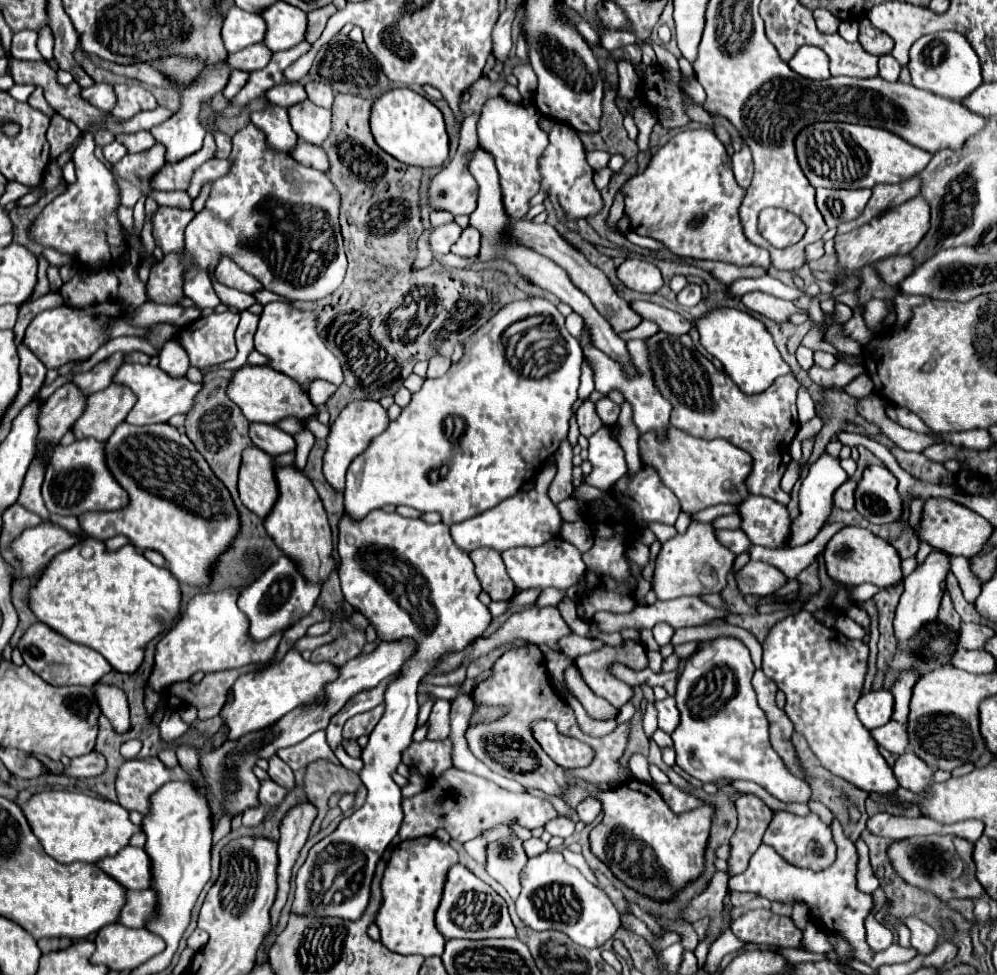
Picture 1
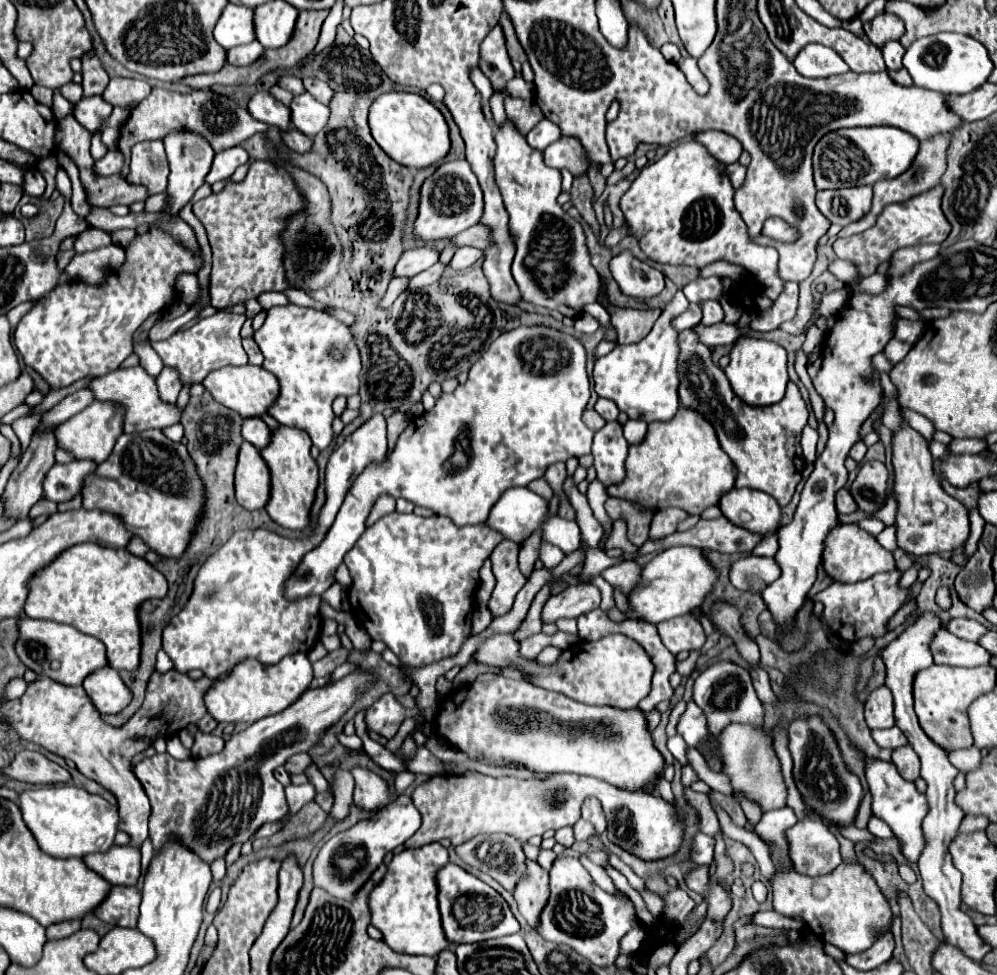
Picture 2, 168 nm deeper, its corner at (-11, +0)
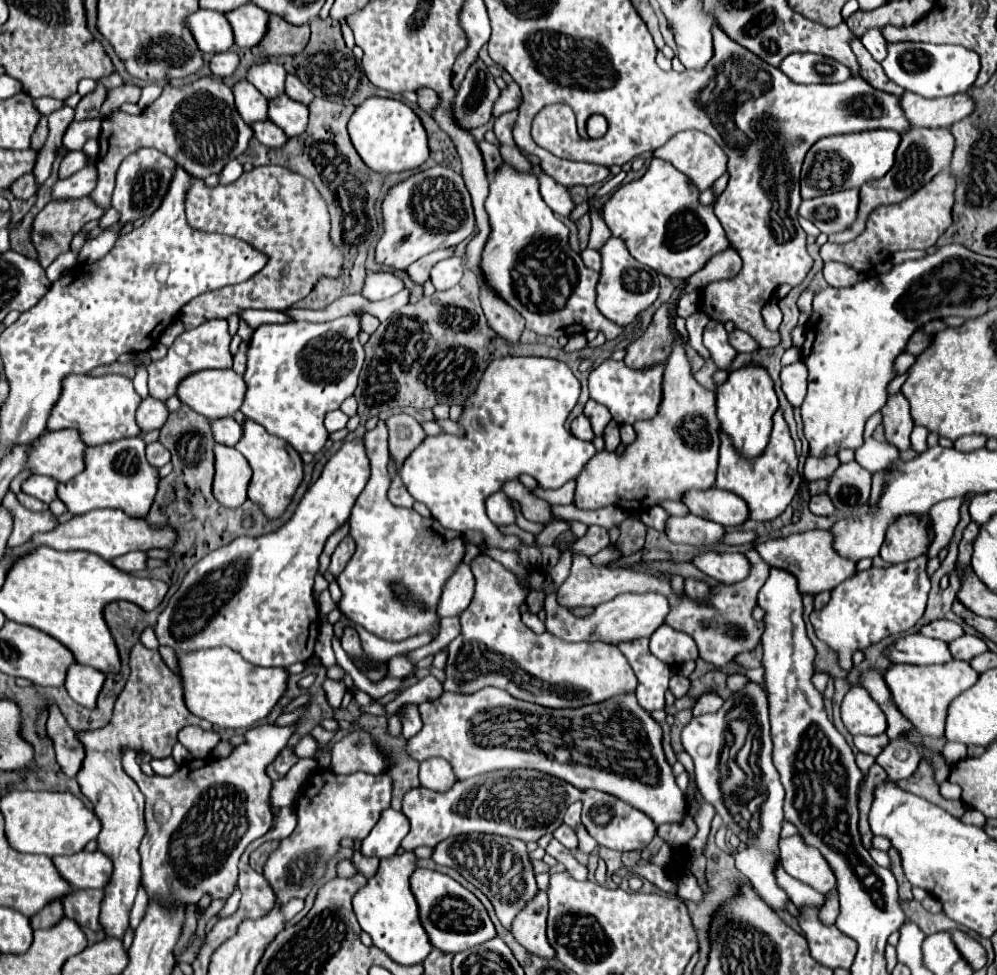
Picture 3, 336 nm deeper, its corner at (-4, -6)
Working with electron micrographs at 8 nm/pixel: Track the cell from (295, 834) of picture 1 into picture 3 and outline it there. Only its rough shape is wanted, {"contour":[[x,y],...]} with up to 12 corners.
{"contour":[[289,900],[283,906],[285,922],[289,922],[299,910],[303,910],[303,900]]}

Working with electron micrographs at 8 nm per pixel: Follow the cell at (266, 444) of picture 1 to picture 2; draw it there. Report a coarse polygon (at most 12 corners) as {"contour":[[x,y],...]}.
{"contour":[[246,418],[242,436],[266,448],[272,430],[260,418]]}

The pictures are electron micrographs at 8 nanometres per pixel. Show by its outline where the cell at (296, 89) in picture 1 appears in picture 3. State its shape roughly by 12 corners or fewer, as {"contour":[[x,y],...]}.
{"contour":[[275,62],[253,64],[247,80],[265,96],[283,94],[285,68]]}

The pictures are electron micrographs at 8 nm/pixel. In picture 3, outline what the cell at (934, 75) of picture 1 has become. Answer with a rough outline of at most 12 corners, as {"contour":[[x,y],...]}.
{"contour":[[889,42],[887,78],[923,98],[967,92],[979,56]]}

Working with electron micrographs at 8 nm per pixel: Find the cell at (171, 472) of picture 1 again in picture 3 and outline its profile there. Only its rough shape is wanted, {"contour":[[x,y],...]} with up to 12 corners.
{"contour":[[137,438],[87,446],[85,470],[57,486],[71,514],[145,518],[157,468]]}

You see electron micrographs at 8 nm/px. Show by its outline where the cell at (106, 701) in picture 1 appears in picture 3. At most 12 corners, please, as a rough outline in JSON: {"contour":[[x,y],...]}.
{"contour":[[73,664],[65,688],[77,704],[95,708],[103,672]]}

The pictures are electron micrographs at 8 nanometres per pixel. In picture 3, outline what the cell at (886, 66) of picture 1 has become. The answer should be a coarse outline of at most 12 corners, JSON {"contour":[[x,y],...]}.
{"contour":[[879,28],[867,30],[859,40],[877,62],[887,54]]}

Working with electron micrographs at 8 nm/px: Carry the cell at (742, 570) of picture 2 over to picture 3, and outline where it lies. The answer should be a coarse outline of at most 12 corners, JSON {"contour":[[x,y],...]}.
{"contour":[[707,550],[691,560],[703,574],[731,584],[749,574],[739,552]]}

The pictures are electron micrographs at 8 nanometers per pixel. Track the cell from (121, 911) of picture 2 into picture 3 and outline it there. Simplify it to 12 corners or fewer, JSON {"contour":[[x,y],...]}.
{"contour":[[71,890],[65,916],[101,930],[103,890]]}

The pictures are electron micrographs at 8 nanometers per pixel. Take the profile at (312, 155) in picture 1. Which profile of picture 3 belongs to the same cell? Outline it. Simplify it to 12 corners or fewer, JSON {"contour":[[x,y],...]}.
{"contour":[[269,120],[253,122],[255,138],[269,148],[287,142],[285,132]]}

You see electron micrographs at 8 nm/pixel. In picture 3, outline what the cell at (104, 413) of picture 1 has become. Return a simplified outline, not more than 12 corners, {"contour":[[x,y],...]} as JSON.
{"contour":[[75,430],[45,432],[23,470],[69,482],[85,468]]}

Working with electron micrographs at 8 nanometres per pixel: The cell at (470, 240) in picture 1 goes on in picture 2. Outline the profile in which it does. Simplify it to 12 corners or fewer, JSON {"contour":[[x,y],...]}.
{"contour":[[462,246],[450,260],[450,268],[464,270],[482,258],[480,248]]}

